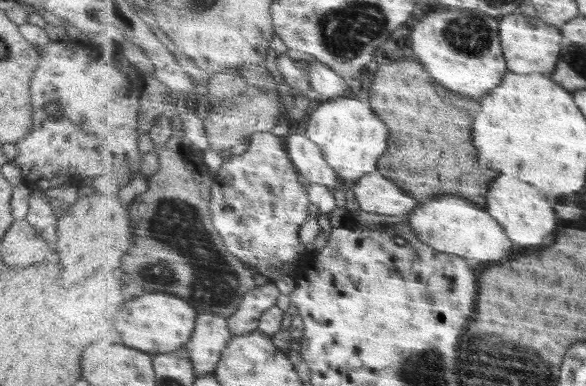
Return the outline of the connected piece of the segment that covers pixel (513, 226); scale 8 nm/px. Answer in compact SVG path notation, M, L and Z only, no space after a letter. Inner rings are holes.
M511 176L495 180L493 190L489 192L489 212L505 226L505 230L509 230L513 242L523 246L539 246L559 228L559 216L551 200L537 186Z

